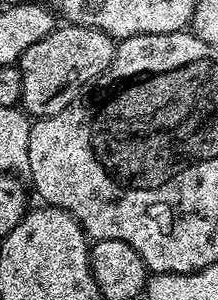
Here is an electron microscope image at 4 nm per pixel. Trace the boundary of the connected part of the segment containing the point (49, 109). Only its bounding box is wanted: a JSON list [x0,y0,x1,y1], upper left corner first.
[17,23,116,119]

